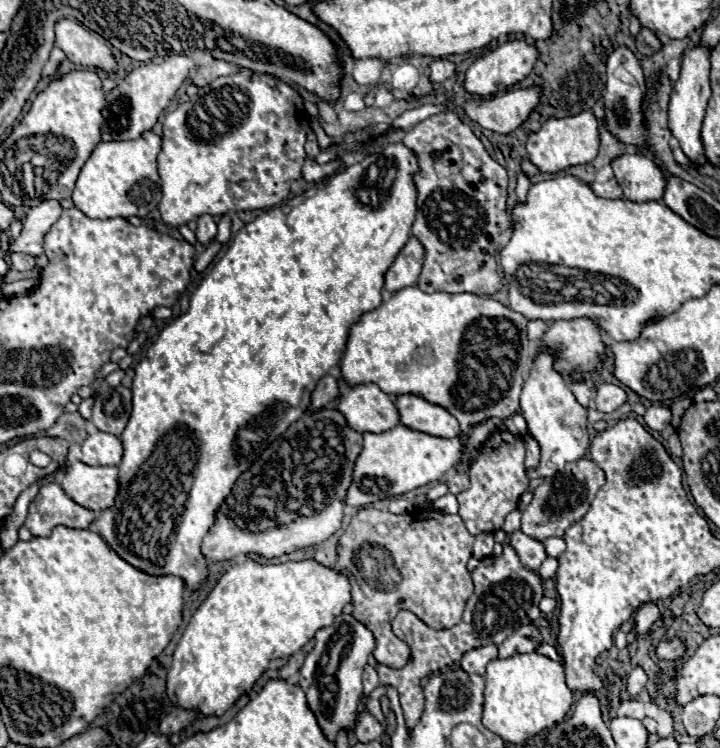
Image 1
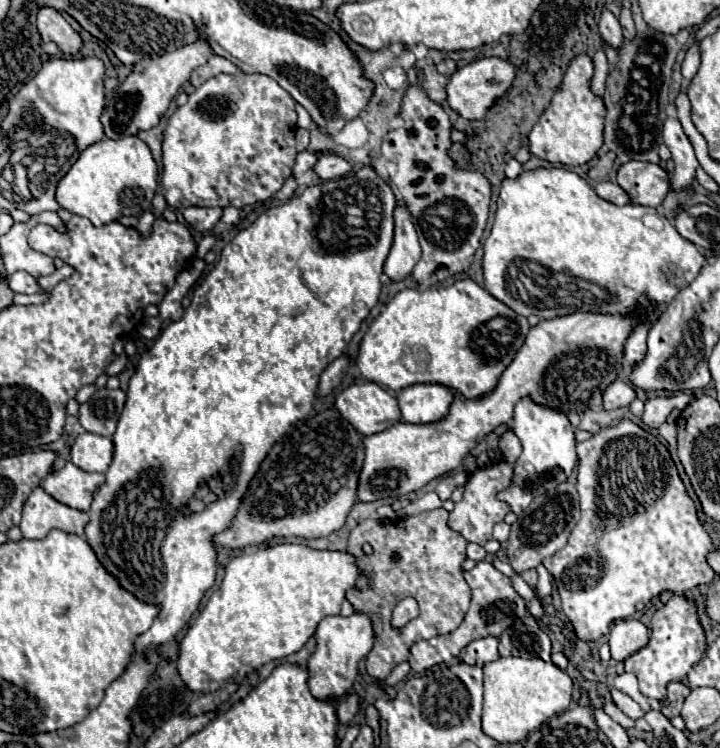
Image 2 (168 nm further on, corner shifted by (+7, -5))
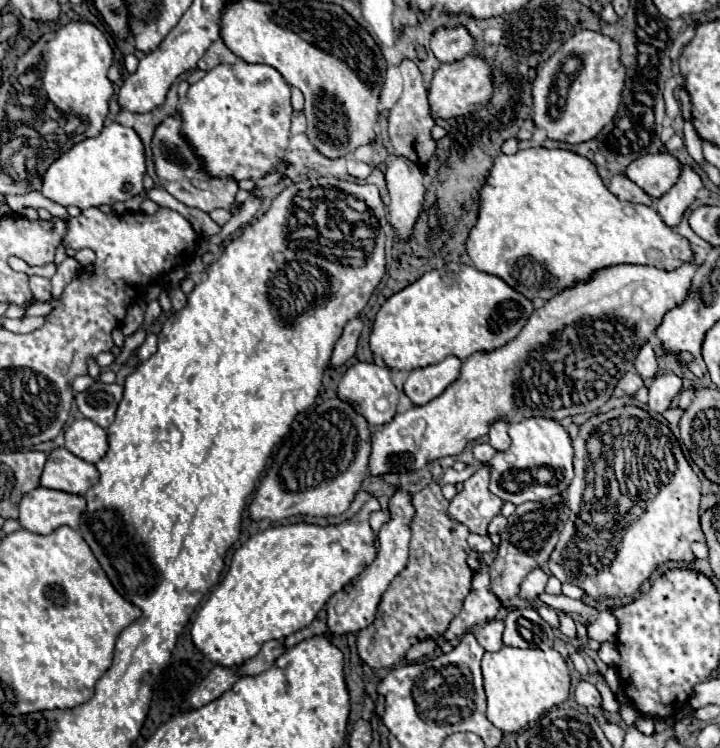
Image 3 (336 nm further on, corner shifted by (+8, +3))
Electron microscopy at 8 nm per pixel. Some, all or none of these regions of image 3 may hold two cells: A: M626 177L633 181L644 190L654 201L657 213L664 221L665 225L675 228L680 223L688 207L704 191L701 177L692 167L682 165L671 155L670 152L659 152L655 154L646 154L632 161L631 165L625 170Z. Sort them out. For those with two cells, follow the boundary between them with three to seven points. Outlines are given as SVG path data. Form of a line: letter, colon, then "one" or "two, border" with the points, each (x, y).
A: two, border (681, 164), (680, 172), (675, 182), (653, 200)

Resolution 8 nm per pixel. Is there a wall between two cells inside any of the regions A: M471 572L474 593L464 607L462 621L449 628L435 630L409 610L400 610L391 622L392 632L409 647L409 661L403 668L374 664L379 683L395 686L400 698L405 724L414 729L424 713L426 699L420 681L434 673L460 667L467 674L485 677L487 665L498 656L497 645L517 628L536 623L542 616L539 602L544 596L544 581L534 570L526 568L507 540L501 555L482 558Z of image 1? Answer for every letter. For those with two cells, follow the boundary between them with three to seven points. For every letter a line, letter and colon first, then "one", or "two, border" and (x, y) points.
A: two, border (496, 645), (494, 643), (483, 644), (468, 650), (459, 660), (459, 666)

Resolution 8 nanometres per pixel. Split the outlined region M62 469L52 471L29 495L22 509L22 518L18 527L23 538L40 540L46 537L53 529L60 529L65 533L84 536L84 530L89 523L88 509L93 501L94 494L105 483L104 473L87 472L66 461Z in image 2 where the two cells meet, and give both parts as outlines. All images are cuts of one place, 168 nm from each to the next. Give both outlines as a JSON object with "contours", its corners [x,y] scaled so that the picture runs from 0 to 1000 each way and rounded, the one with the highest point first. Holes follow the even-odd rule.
{"contours":[[[[99,616],[92,618],[86,627],[69,631],[56,651],[82,672],[122,684],[131,660],[147,643],[146,634],[115,630]]],[[[54,650],[35,670],[25,705],[31,710],[32,719],[40,722],[60,721],[74,707],[113,718],[117,717],[124,695],[122,684],[108,683],[82,672]]]]}

